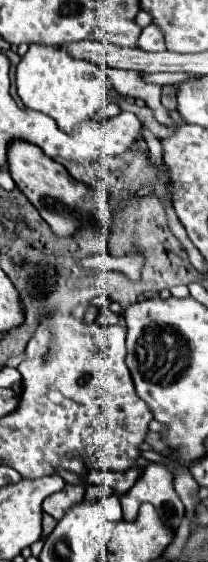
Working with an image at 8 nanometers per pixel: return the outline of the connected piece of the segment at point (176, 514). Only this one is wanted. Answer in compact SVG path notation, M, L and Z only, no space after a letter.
M147 464L133 488L121 494L119 502L123 506L125 520L135 520L143 502L151 502L159 518L173 528L177 528L185 516L185 506L173 488L173 474L165 464Z

